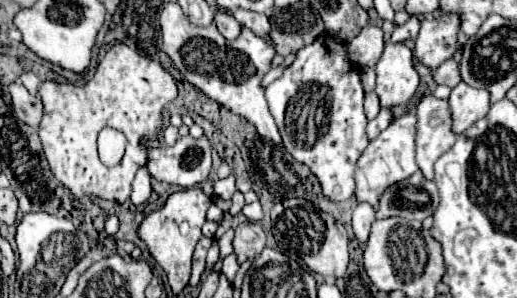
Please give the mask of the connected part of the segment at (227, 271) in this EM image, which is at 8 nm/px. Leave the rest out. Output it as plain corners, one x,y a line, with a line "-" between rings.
229,254
227,258
223,258
223,268
221,268
221,272
227,276
227,280
229,280
229,282
233,280
233,276
235,276
237,268
239,268
239,264
237,264
237,256

